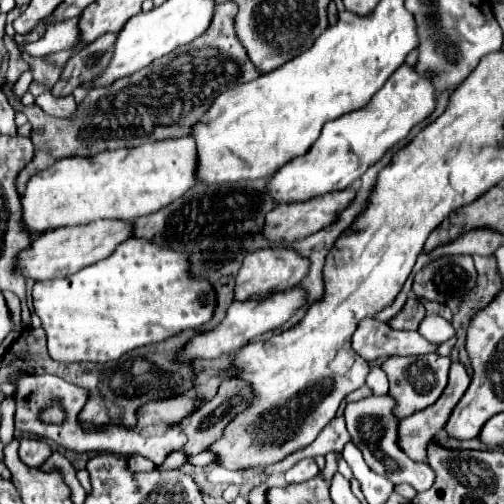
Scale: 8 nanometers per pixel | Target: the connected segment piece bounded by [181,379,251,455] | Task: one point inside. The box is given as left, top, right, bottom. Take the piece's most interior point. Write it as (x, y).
(204, 425)

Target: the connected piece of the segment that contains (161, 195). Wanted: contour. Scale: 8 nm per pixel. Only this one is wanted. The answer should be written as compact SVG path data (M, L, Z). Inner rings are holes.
M193 137L143 143L131 149L103 151L93 157L65 157L55 161L43 171L37 171L27 181L27 191L21 195L21 227L27 233L43 233L67 225L85 225L97 219L127 219L133 221L141 215L149 215L173 199L179 199L185 191L197 185L195 179L197 151Z

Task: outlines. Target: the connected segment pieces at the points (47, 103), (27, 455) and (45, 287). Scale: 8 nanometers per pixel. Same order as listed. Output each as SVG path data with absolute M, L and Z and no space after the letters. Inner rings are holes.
M49 91L41 93L41 95L35 99L35 103L37 103L47 115L51 115L51 117L61 117L61 119L73 115L73 111L75 111L75 107L77 107L73 95L53 97Z
M21 439L19 457L29 467L41 467L51 455L51 447L47 441L35 441L35 439Z
M127 239L125 243L121 243L109 257L81 269L79 273L65 277L65 279L49 279L49 281L37 281L33 285L33 311L39 315L45 335L47 335L47 347L49 347L49 355L57 361L99 361L105 363L109 359L119 359L125 351L131 351L133 347L143 347L149 343L159 343L163 339L167 339L169 335L175 335L177 331L183 329L193 329L199 327L203 323L207 323L213 315L213 307L215 307L215 299L213 299L213 291L209 289L209 285L205 281L199 279L191 279L189 273L185 271L185 267L189 267L189 263L185 263L185 255L177 253L177 251L169 251L169 247L157 247L155 243L149 241L141 241L141 239Z

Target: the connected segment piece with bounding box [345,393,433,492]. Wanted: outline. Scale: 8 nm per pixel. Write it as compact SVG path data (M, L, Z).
M373 393L373 395L369 395L361 401L347 403L347 407L345 407L347 431L351 435L351 441L361 449L361 453L363 453L367 465L371 467L371 471L387 477L395 485L397 483L409 483L417 492L425 491L433 483L433 471L429 469L427 464L411 461L405 455L405 451L401 451L401 447L397 443L399 419L393 415L393 401L395 399L389 393L385 393L385 395Z

